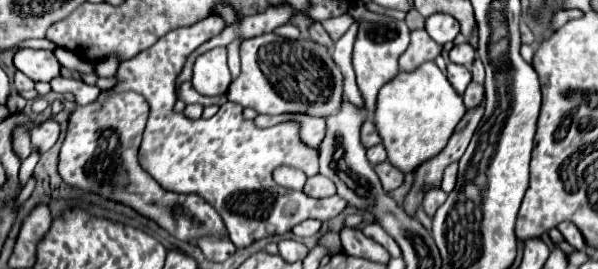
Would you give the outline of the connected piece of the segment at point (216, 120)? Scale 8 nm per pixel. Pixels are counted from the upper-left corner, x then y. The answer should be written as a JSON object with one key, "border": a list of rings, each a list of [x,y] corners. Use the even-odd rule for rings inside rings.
{"border":[[[219,16],[203,18],[201,22],[185,28],[177,28],[165,34],[155,46],[137,54],[129,62],[121,62],[117,70],[117,92],[139,92],[151,106],[149,122],[143,132],[139,148],[139,164],[149,172],[165,190],[177,194],[195,194],[209,202],[223,218],[229,238],[237,248],[251,246],[255,240],[285,234],[295,224],[307,218],[321,222],[339,216],[349,204],[333,194],[333,198],[309,198],[303,192],[287,190],[275,184],[273,170],[281,164],[297,164],[305,174],[319,174],[317,154],[299,140],[299,128],[293,122],[285,122],[273,128],[257,128],[243,118],[243,108],[225,102],[211,120],[189,120],[183,112],[173,112],[175,80],[187,56],[203,42],[217,36],[225,28]]]}

